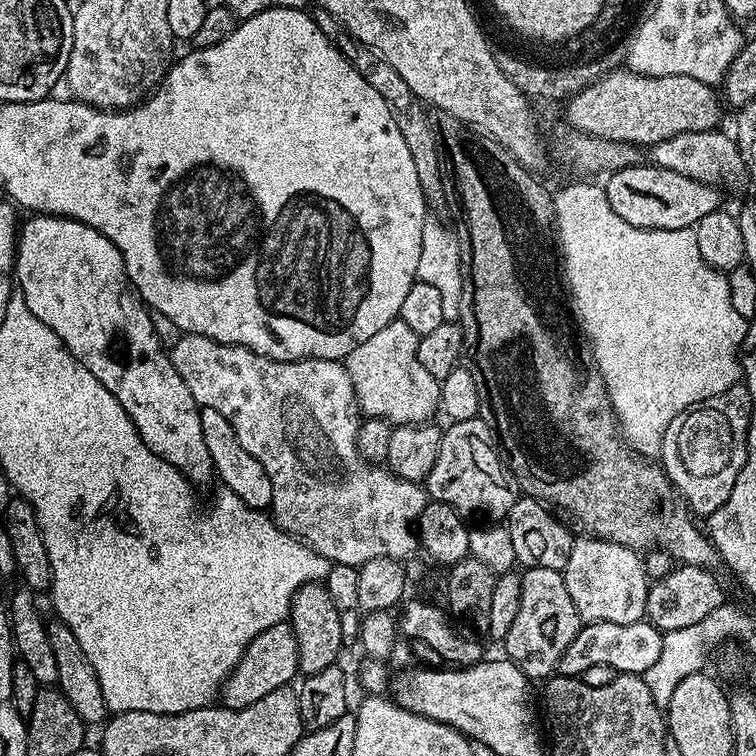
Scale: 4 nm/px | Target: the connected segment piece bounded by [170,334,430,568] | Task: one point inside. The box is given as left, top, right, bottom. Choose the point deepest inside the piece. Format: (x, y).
(299, 417)

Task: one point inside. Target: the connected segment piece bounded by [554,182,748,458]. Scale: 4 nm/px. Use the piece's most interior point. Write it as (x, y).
(665, 336)

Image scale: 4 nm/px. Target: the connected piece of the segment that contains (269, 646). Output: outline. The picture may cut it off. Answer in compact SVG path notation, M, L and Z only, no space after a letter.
M285 622L270 626L270 630L262 630L254 642L244 647L242 658L236 669L230 673L222 689L222 704L226 708L241 708L258 702L258 698L266 698L270 690L287 688L297 679L298 642L292 633L291 623Z

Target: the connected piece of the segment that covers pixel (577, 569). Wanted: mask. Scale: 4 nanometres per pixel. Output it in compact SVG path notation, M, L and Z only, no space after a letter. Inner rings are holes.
M584 534L573 539L570 558L562 571L581 621L625 624L645 619L650 577L645 557L633 548Z

